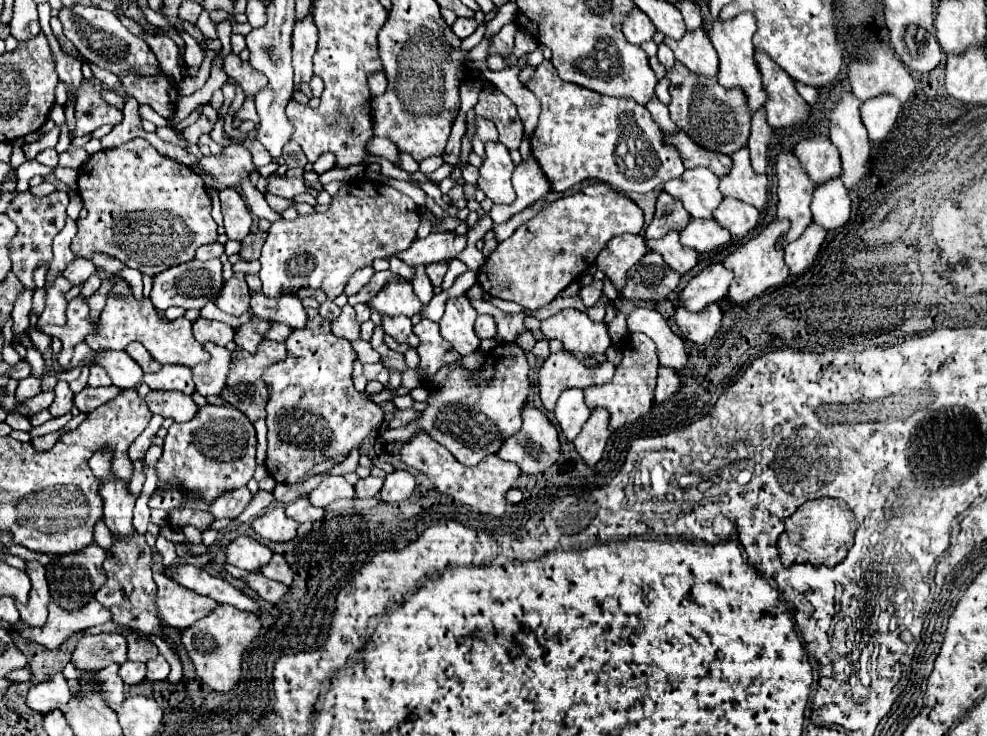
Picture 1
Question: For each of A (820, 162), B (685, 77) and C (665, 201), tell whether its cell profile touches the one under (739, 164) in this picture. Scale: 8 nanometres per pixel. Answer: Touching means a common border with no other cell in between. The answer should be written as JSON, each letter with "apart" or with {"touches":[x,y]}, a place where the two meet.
{"A":"apart","B":{"touches":[738,148]},"C":"apart"}

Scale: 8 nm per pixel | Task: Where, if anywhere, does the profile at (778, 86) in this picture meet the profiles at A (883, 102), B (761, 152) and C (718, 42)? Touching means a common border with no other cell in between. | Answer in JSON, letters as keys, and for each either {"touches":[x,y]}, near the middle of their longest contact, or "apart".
{"A":"apart","B":{"touches":[767,120]},"C":{"touches":[760,77]}}

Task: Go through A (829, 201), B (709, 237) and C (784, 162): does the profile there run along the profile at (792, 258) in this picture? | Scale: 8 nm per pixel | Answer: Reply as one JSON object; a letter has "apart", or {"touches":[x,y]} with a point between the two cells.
{"A":{"touches":[820,225]},"B":"apart","C":{"touches":[797,236]}}

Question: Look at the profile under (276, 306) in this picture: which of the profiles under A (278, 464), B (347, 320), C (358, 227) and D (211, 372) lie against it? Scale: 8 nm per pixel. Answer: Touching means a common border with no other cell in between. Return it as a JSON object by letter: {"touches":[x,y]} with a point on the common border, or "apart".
{"A":{"touches":[302,327]},"B":"apart","C":{"touches":[279,294]},"D":"apart"}

